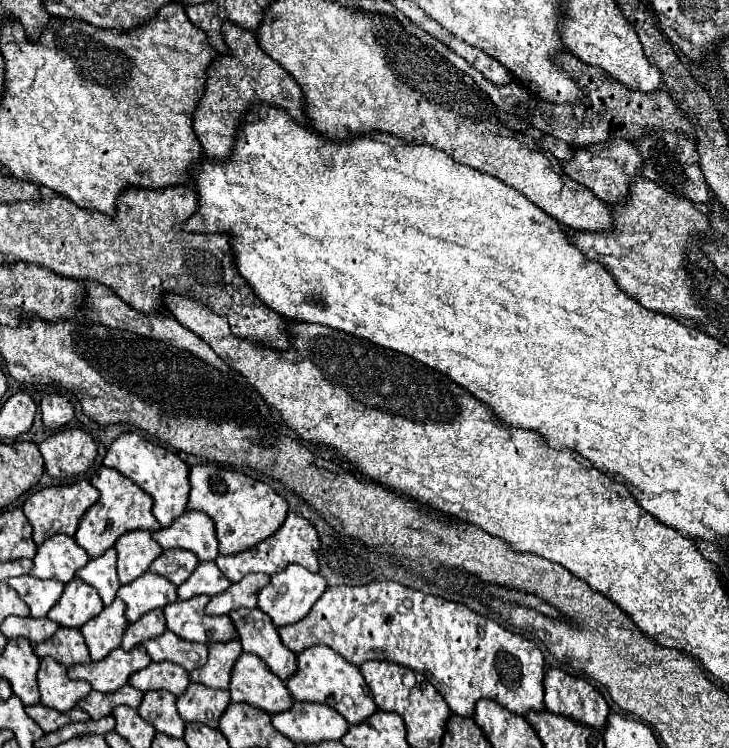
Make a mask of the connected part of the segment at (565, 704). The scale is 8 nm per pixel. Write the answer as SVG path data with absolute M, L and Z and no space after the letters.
M549 669L545 675L545 705L555 715L569 717L599 731L607 725L609 705L603 695L587 681L575 679L559 669Z

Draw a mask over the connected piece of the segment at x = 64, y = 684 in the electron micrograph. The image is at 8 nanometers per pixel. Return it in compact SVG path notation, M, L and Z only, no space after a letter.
M51 657L41 659L37 671L37 687L41 703L55 711L71 711L77 701L89 695L91 685L85 681L73 681L67 677L67 669Z

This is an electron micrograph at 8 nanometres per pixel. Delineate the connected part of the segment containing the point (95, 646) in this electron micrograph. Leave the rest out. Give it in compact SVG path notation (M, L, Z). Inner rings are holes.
M115 599L109 607L101 611L101 615L97 615L97 619L91 619L81 627L91 659L101 661L113 649L117 649L121 645L125 629L127 629L125 603L121 599Z

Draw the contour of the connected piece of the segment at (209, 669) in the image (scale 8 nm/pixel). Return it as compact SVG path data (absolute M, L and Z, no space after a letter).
M233 639L229 643L213 643L209 647L209 661L189 675L191 681L211 689L229 689L231 671L241 653L243 649L239 639Z

